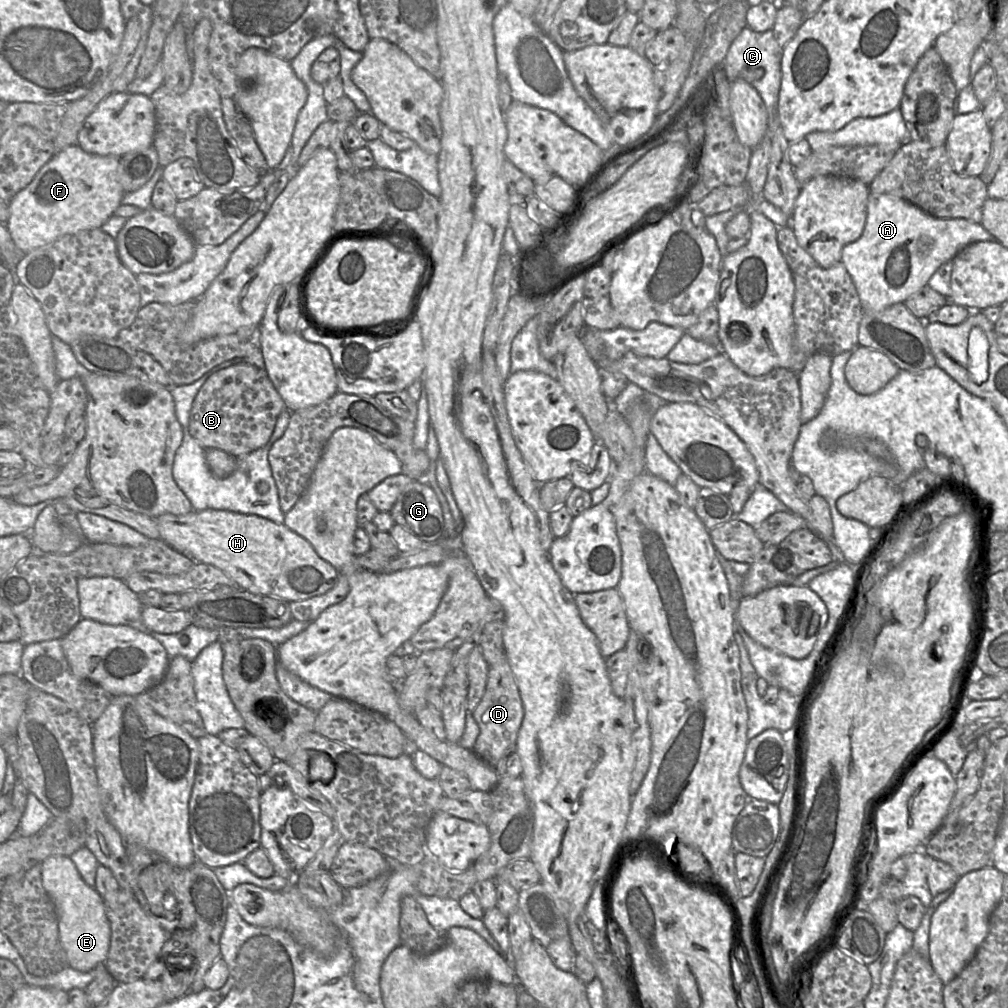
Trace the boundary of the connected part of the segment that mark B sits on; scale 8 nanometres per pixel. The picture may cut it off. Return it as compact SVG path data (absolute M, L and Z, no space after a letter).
M238 363L212 374L196 394L189 419L189 433L206 448L217 448L235 457L267 444L286 405L265 369Z

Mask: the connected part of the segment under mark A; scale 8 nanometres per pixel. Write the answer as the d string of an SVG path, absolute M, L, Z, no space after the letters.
M869 192L864 229L858 239L843 247L840 262L853 281L863 312L877 312L904 302L928 282L940 265L952 260L965 246L993 239L981 223L964 218L937 218L902 198Z

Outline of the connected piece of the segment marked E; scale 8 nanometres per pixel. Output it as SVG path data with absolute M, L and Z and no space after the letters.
M50 856L40 865L42 884L54 904L59 940L69 966L87 972L104 964L110 947L111 928L103 898L84 882L69 856Z

